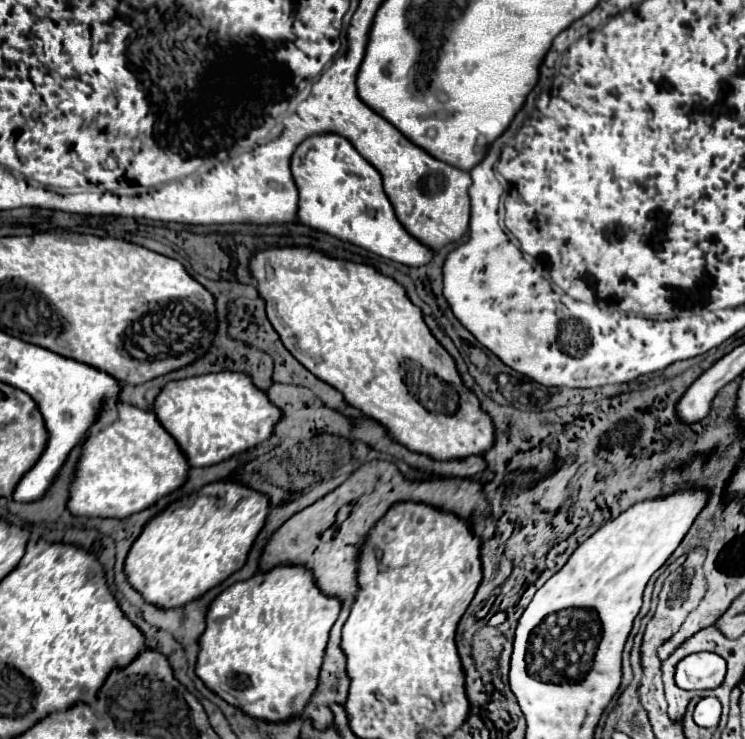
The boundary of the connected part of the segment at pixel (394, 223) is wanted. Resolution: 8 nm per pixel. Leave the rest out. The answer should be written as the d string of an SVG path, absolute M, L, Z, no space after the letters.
M334 133L306 137L296 147L290 169L300 193L300 223L402 265L420 267L432 259L432 249L408 235L408 231L400 225L388 197L382 191L380 173L354 149L348 139Z

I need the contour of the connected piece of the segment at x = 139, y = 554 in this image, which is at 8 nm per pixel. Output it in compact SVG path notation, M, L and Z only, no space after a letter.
M214 481L152 517L128 551L124 573L130 585L154 605L180 607L238 571L260 533L270 501L234 481Z

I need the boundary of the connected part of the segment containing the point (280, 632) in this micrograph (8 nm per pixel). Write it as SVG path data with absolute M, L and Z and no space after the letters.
M272 567L270 571L262 573L258 571L254 577L250 577L248 581L244 583L234 583L230 589L226 589L224 593L220 593L212 603L210 603L210 611L206 613L206 631L200 635L200 653L198 653L198 665L196 665L196 675L204 681L204 685L214 691L218 697L222 697L226 703L234 705L234 707L240 707L246 715L250 717L258 717L258 719L264 719L264 721L286 721L290 717L296 717L302 713L304 705L308 703L310 695L314 693L316 689L316 683L318 683L318 673L320 673L320 665L322 665L322 657L324 657L324 649L326 649L326 641L328 641L328 631L332 629L334 621L338 619L338 613L340 613L340 601L334 599L334 597L328 597L324 595L310 571L306 571L306 567Z

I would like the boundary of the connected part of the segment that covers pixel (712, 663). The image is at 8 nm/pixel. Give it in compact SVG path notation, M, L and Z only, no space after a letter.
M694 653L676 667L676 683L682 689L714 689L722 683L726 661L714 653Z

